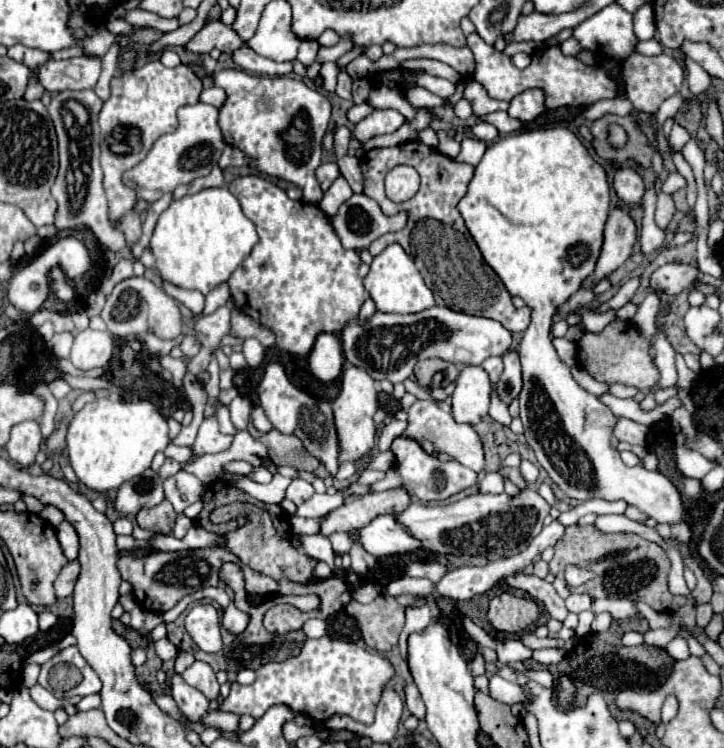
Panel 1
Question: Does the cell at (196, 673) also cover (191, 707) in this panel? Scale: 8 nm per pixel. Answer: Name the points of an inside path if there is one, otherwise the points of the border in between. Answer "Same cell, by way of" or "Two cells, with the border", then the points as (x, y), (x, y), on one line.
Two cells, with the border (182, 675), (188, 685), (195, 687), (209, 700)

